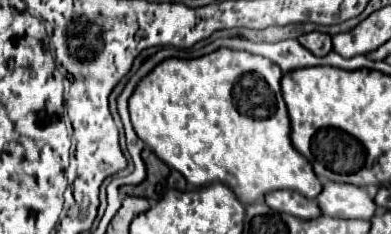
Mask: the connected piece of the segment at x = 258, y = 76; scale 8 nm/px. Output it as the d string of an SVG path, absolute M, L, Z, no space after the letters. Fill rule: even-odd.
M217 49L199 59L165 59L137 85L129 99L133 129L163 163L177 169L193 187L213 181L225 183L245 205L263 199L275 189L291 189L307 199L315 199L323 185L313 173L311 163L291 147L289 115L281 97L281 75L275 63L247 51Z

